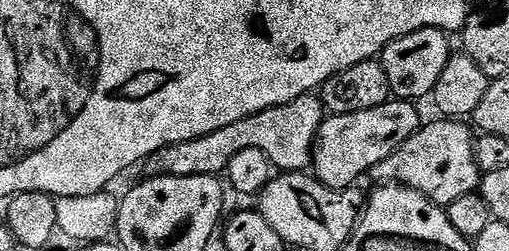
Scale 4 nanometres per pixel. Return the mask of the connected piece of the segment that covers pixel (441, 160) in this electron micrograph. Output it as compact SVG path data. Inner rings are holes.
M438 120L439 122L431 122L424 125L417 133L410 138L405 144L401 144L401 148L397 148L397 152L393 152L393 156L389 156L389 160L385 160L377 167L377 174L380 174L380 179L390 180L392 183L408 186L409 188L413 188L417 192L421 192L430 202L435 202L439 206L446 207L449 204L453 204L453 200L458 200L460 196L465 196L466 194L474 194L476 191L480 189L481 186L481 171L479 169L479 165L477 164L477 160L475 159L475 138L473 137L473 130L470 125L464 124L459 120Z

